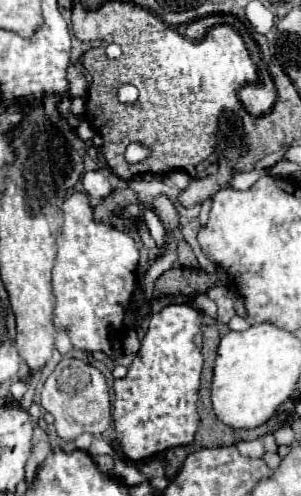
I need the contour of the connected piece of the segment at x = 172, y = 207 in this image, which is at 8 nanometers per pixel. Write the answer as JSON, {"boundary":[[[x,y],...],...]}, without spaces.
{"boundary":[[[168,196],[154,198],[154,210],[156,210],[160,222],[164,224],[166,232],[172,232],[180,226],[180,214],[176,210],[176,204]]]}

